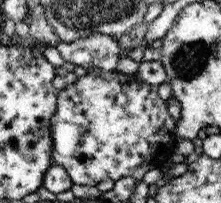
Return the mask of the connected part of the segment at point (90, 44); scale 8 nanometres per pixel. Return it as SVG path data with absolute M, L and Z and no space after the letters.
M96 34L90 37L56 46L63 60L85 69L101 68L105 71L118 71L117 65L122 56L129 57L129 50L123 50L111 36Z

